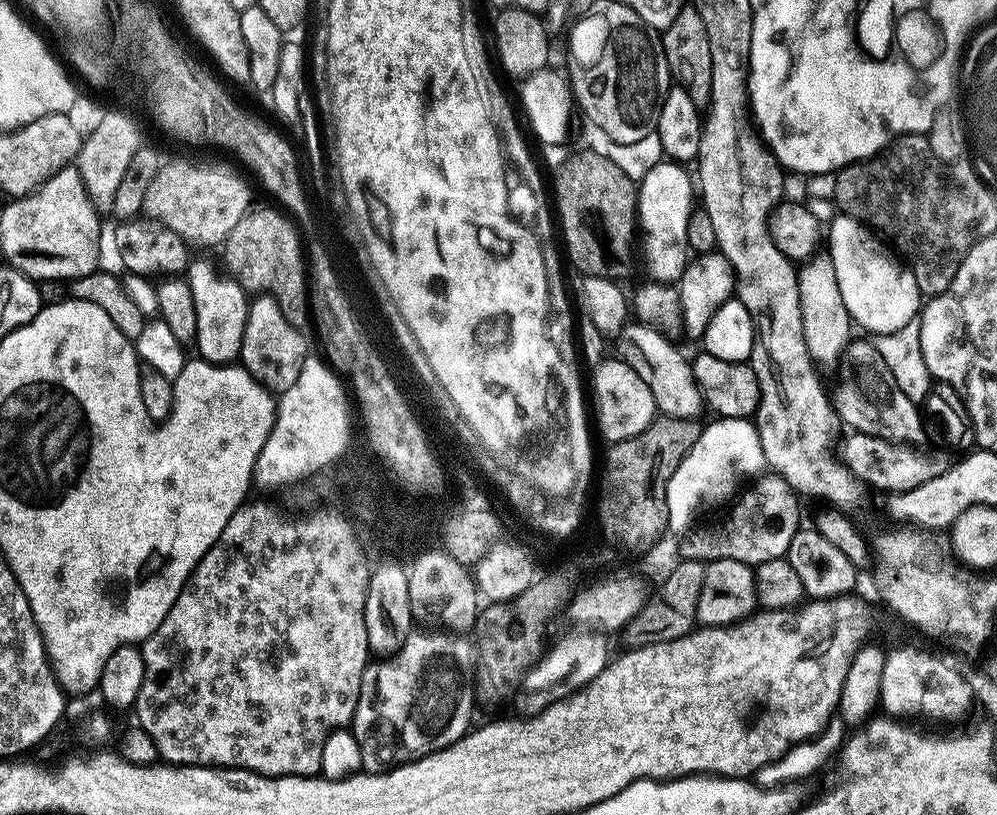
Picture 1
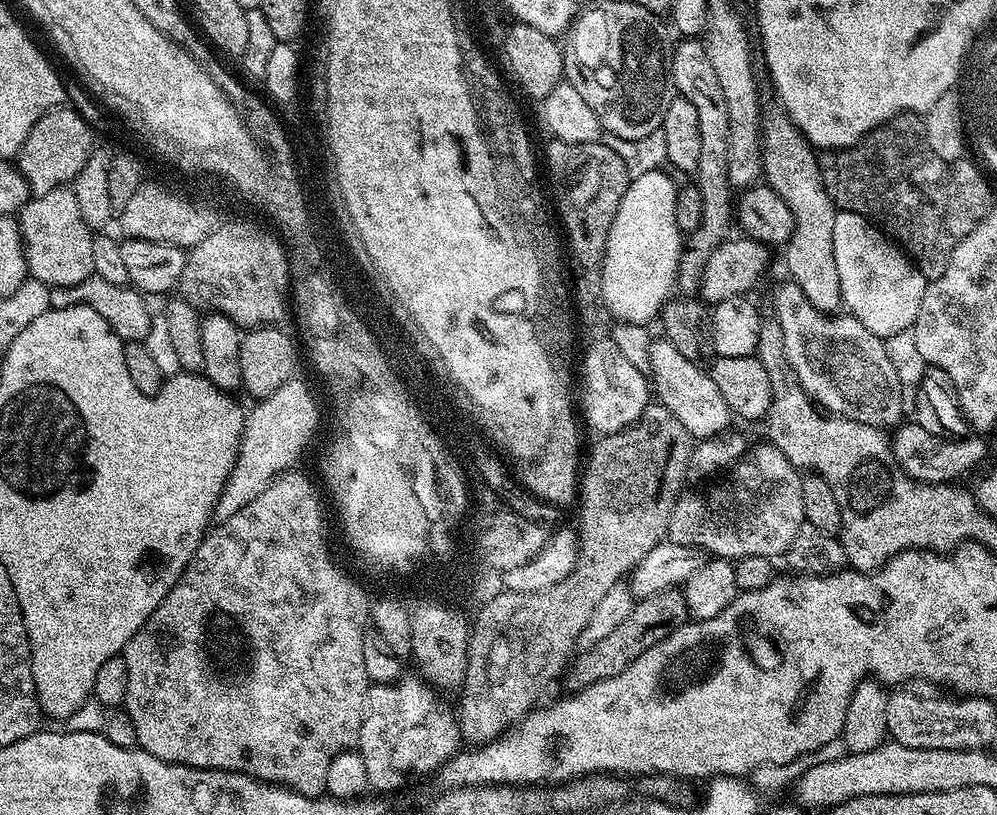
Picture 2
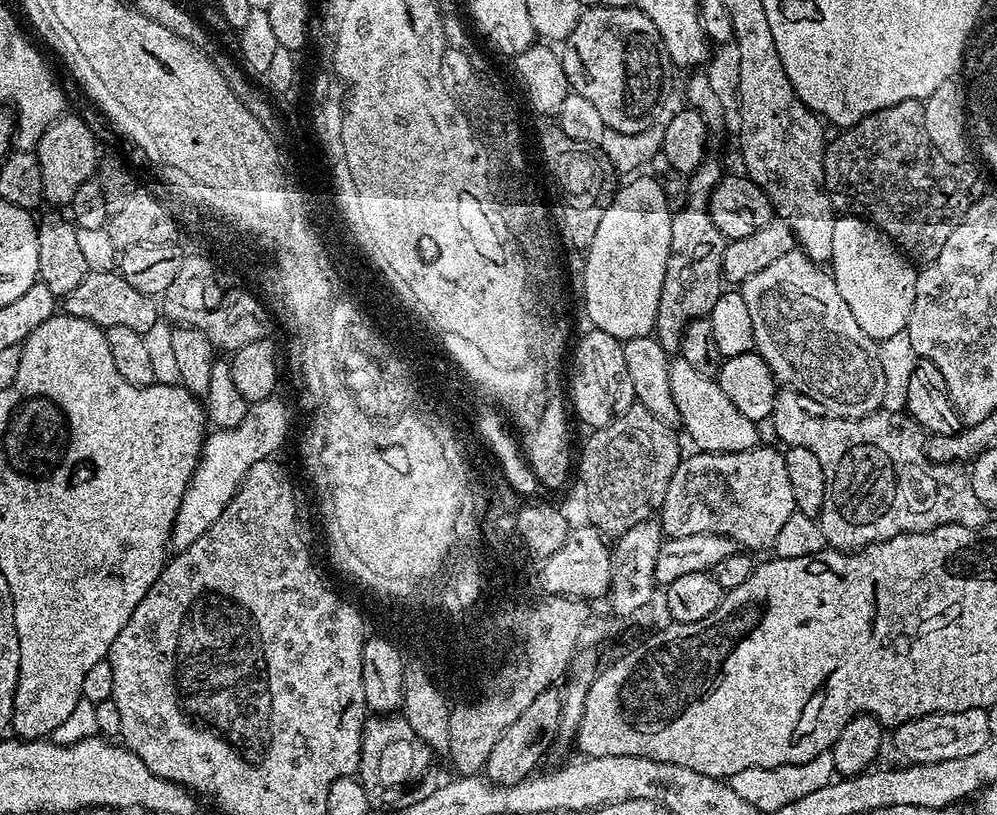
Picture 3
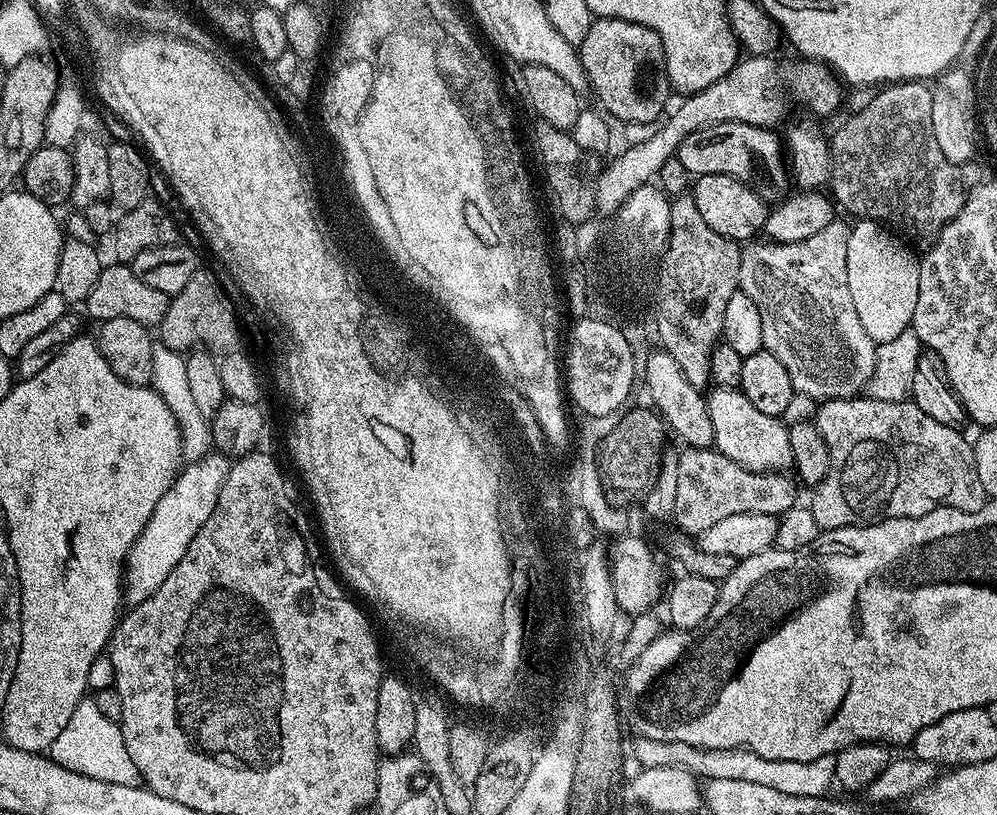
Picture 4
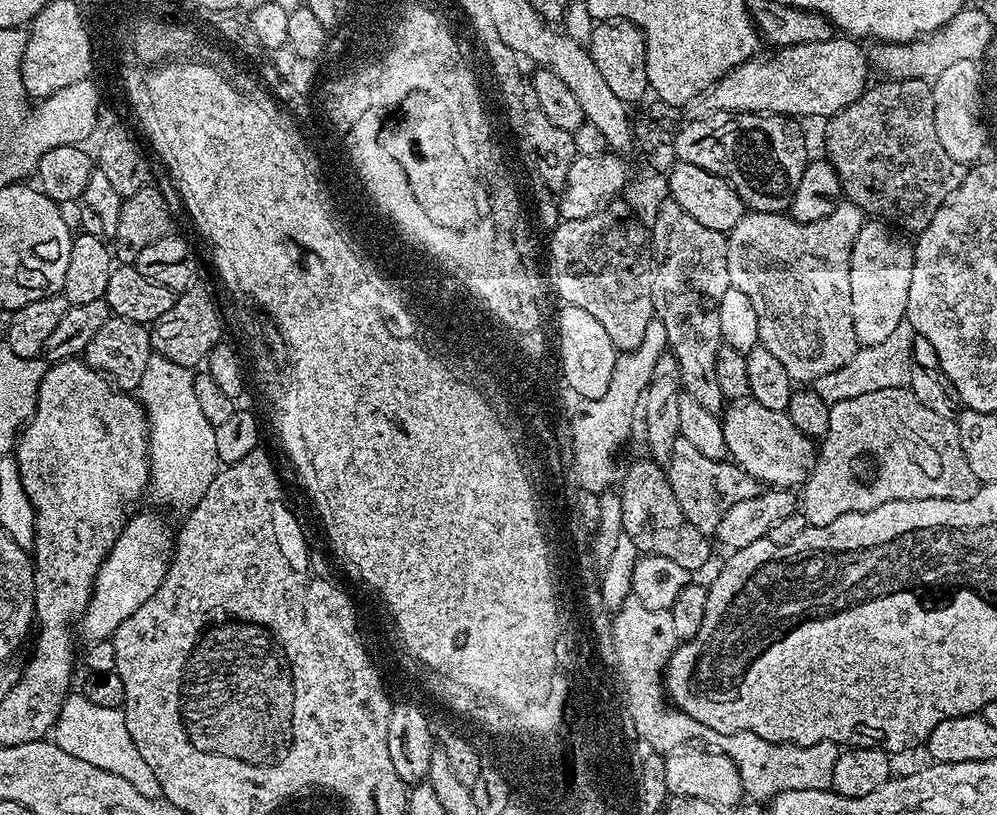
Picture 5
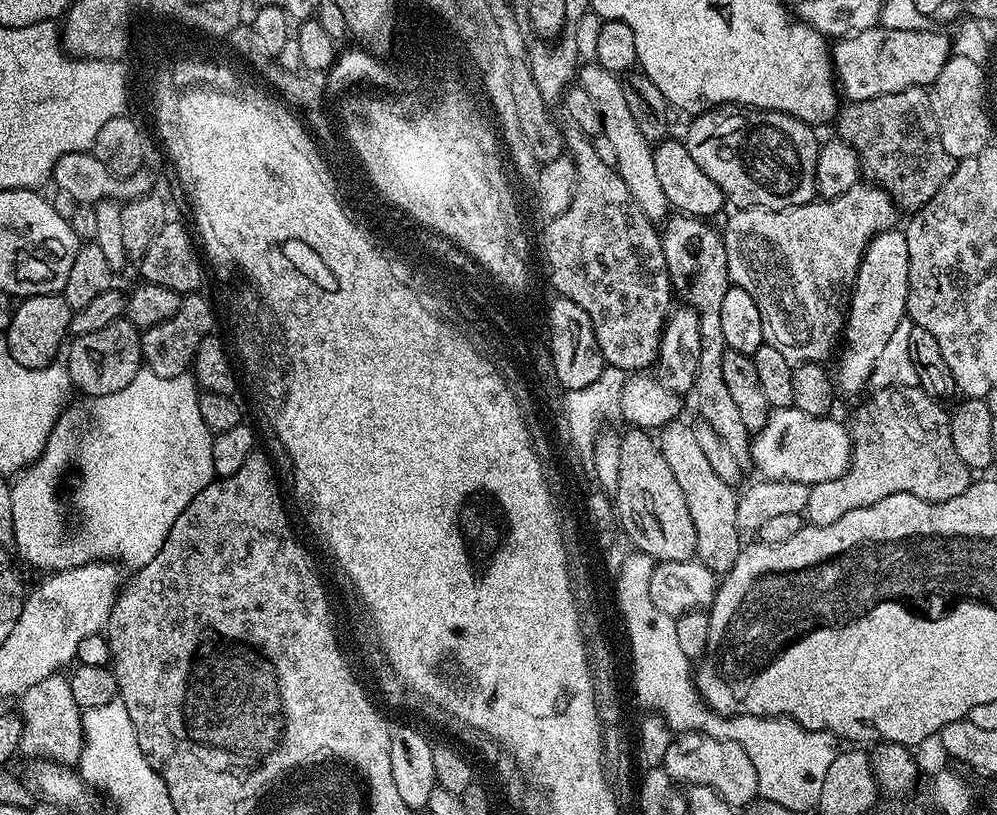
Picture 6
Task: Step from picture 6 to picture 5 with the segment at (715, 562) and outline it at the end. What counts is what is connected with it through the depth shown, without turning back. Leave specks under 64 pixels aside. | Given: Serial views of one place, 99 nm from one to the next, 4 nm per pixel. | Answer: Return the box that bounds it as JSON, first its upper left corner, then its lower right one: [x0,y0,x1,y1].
[666,436,762,534]

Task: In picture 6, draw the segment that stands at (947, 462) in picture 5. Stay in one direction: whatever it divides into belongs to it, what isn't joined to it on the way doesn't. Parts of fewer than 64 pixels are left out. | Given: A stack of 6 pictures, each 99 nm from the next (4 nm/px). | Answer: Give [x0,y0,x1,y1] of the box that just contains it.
[803,386,973,526]

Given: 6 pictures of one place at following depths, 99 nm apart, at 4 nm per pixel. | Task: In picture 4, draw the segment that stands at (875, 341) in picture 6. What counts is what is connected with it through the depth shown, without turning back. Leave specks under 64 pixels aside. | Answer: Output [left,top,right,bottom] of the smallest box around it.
[846,219,918,345]

